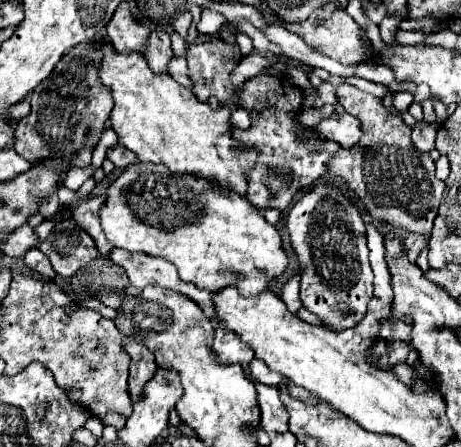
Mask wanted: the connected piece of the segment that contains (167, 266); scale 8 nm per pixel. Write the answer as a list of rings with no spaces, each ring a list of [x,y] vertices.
[[[113,249],[109,259],[125,269],[129,281],[135,287],[143,289],[143,287],[155,283],[155,285],[167,287],[171,291],[183,293],[191,301],[195,301],[211,321],[217,321],[213,295],[203,291],[203,289],[197,289],[191,283],[181,281],[175,265],[171,265],[169,261],[159,259],[159,257],[151,257],[151,255],[145,255],[145,253],[131,253],[131,251],[125,251],[125,249]]]

